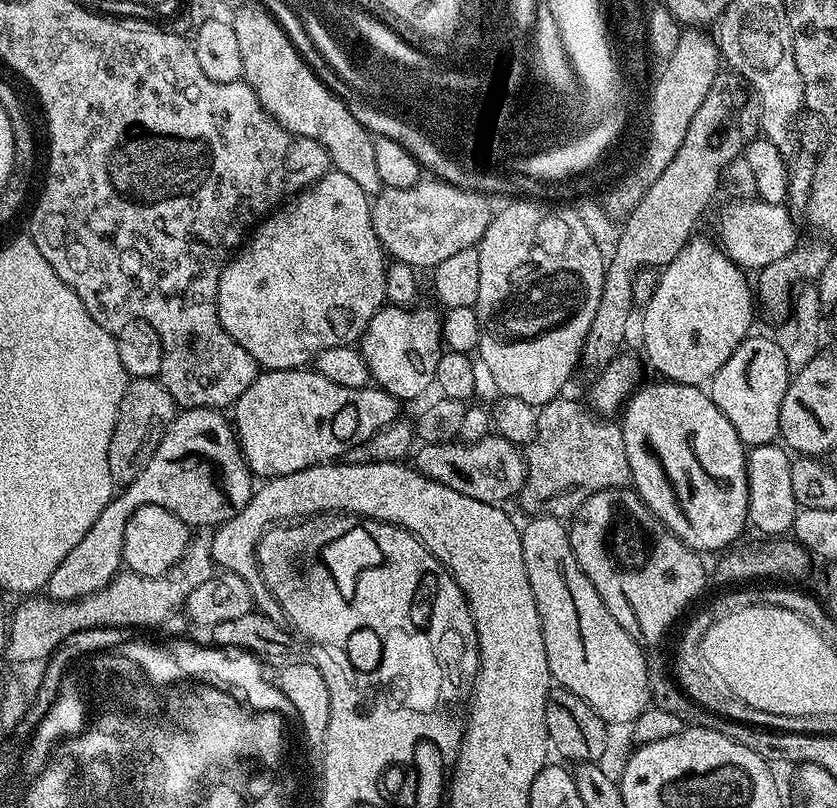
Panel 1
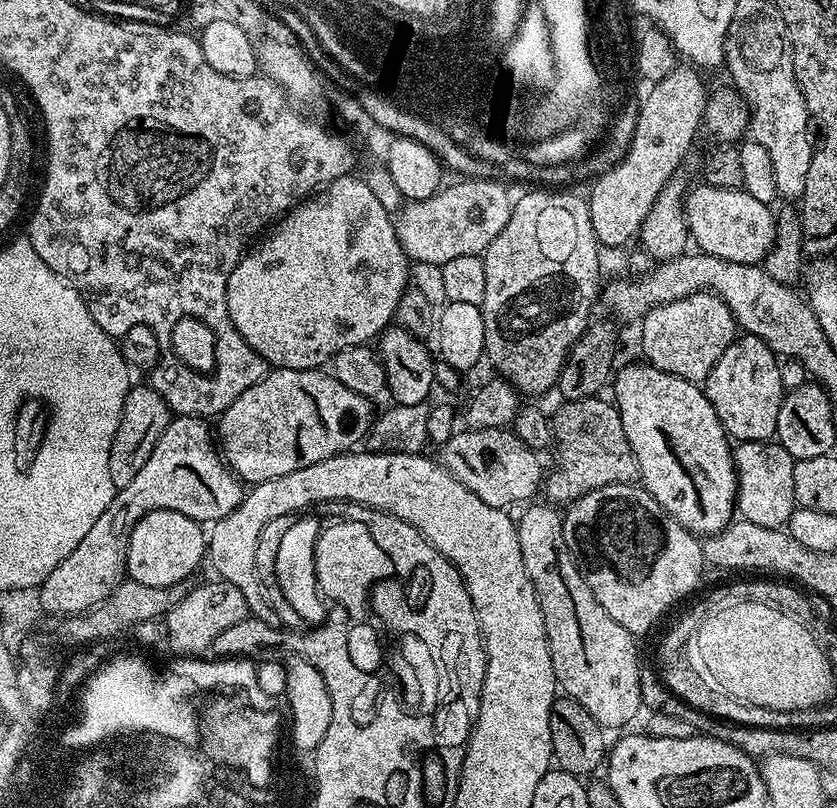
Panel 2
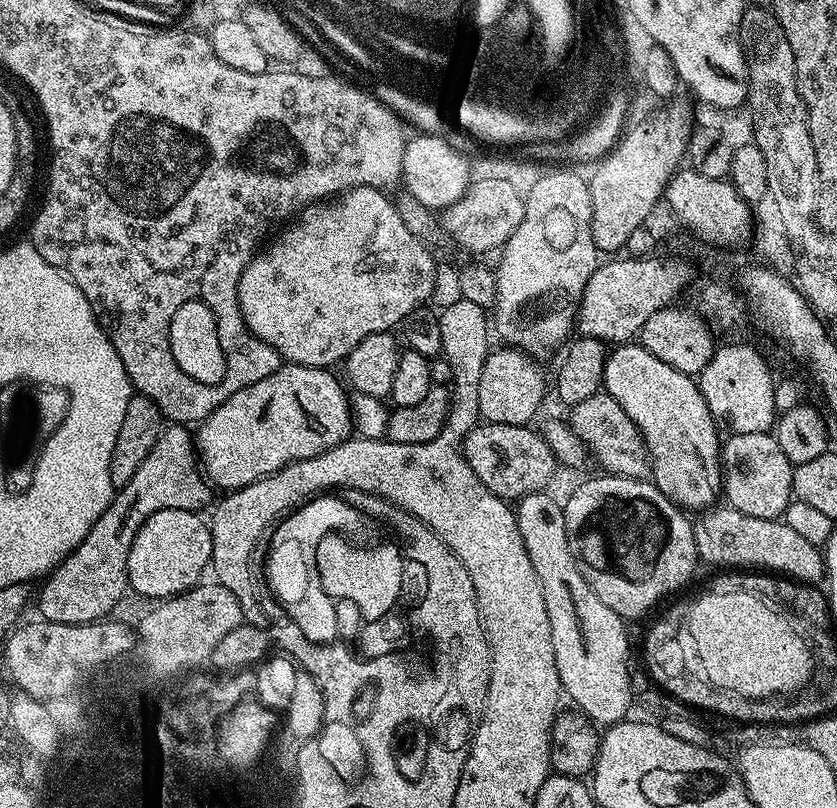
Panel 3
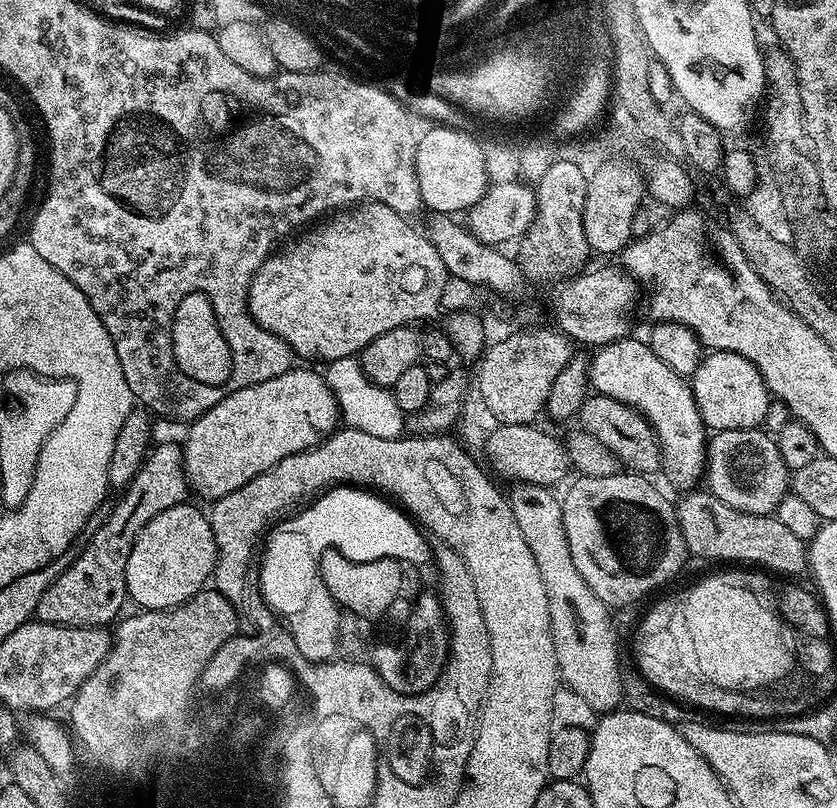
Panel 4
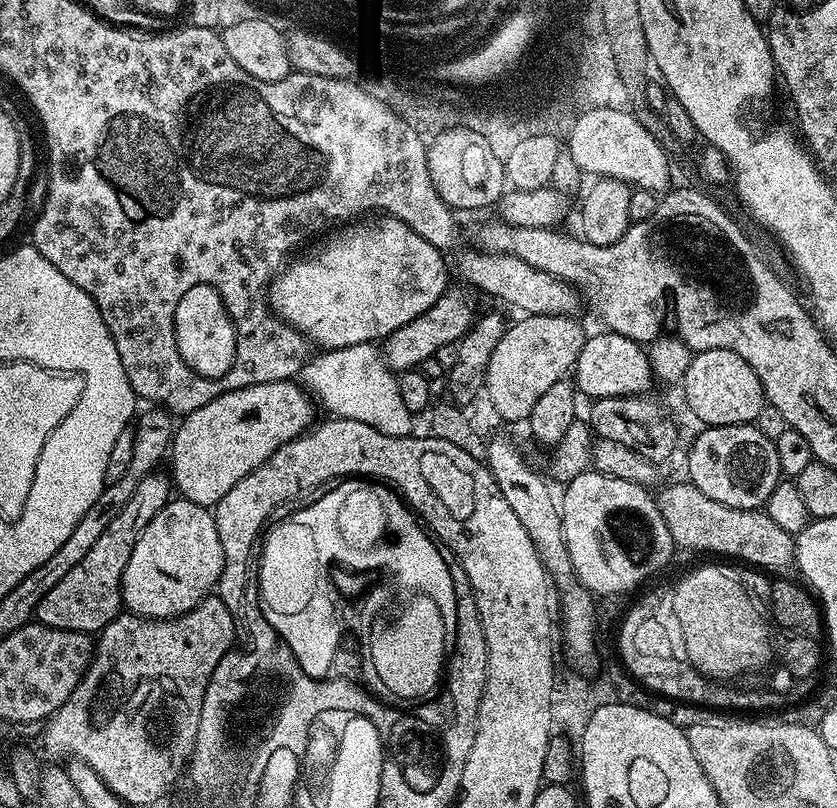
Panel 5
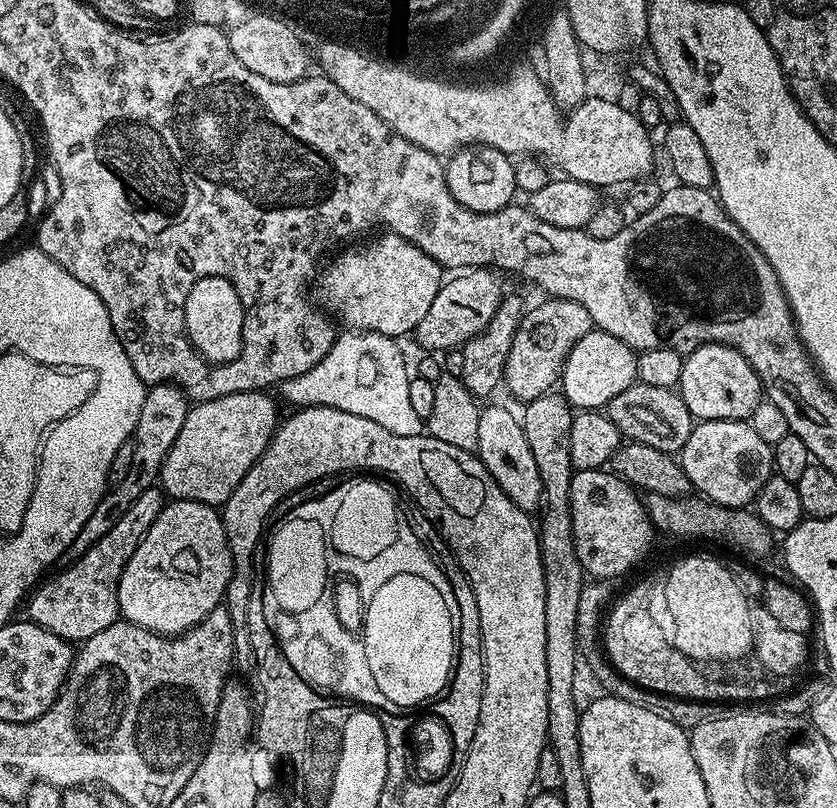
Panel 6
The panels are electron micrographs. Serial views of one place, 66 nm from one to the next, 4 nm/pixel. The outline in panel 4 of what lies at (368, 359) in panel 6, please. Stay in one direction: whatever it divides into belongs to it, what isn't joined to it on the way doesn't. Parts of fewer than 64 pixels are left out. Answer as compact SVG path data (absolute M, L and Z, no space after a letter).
M347 356L337 360L327 361L322 375L336 403L340 406L341 421L347 427L354 430L362 430L362 434L371 434L374 438L394 438L399 440L406 432L406 413L398 410L398 402L394 402L394 394L391 388L383 388L374 382L364 373L356 356Z

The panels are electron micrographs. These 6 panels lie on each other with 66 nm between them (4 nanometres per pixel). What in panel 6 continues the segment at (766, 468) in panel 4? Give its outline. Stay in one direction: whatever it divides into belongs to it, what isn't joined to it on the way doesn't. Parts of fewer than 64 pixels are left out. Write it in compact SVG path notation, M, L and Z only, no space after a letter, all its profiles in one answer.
M702 420L693 423L690 438L686 438L686 446L680 449L678 459L693 489L697 493L700 491L699 495L705 501L723 509L743 509L755 501L758 490L762 490L764 483L774 475L773 445L767 444L760 437L759 430L752 426L746 420Z

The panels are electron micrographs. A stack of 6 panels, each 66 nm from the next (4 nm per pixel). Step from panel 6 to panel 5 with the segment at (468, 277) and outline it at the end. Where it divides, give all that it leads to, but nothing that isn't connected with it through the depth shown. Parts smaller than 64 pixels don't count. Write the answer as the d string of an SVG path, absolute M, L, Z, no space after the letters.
M449 287L440 295L438 302L434 302L434 306L426 310L426 314L414 318L414 322L406 322L406 326L394 330L394 334L386 337L382 344L382 355L393 372L399 374L419 369L426 358L434 356L447 343L459 342L472 329L478 319L478 311L476 312L476 304L472 301L473 293L467 287L461 287Z

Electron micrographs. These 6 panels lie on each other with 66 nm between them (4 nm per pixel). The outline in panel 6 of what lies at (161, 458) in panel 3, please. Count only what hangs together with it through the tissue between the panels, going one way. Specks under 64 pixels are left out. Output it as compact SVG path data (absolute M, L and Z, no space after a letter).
M153 486L145 490L138 502L134 502L130 510L126 510L126 514L118 518L118 522L114 522L114 527L110 529L110 534L106 534L106 538L94 542L94 546L90 546L86 554L75 557L65 572L60 572L57 576L49 575L27 597L27 619L69 642L89 640L94 634L98 634L98 630L106 630L106 626L115 624L120 616L116 595L124 564L130 562L130 554L134 554L138 542L146 534L146 530L150 530L154 518L158 518L165 503L166 497L159 487Z

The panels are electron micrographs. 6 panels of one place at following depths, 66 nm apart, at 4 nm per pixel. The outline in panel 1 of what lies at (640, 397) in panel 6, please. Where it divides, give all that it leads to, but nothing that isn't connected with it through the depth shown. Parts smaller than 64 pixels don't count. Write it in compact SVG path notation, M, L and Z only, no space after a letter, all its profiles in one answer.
M557 398L537 411L536 438L524 452L524 485L518 503L533 516L571 518L594 494L632 483L624 429L576 400Z

